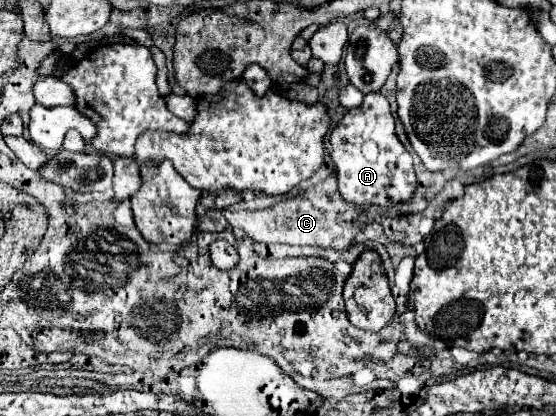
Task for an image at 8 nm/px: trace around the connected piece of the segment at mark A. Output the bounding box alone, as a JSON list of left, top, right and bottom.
[330,92,416,206]

